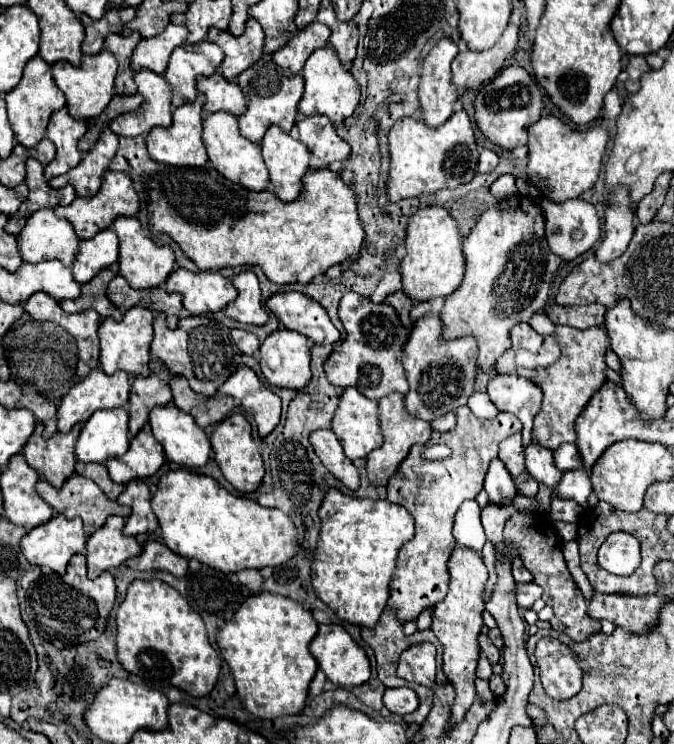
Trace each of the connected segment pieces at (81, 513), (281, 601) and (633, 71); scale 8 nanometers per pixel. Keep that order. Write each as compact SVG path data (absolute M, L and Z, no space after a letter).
M72 474L70 478L66 478L66 482L64 482L62 488L54 488L54 486L50 486L46 480L40 478L40 480L36 482L36 492L42 496L42 500L44 500L46 504L52 506L54 512L64 514L66 518L76 518L76 516L82 518L86 534L96 532L96 530L106 522L108 516L112 516L112 514L120 514L120 516L126 518L128 512L130 512L126 506L122 508L118 502L108 500L108 498L104 496L104 492L102 492L102 490L92 482L92 480L82 478L82 476L78 476L78 474Z
M270 592L250 596L234 612L234 618L224 624L216 642L234 676L236 694L250 714L272 720L278 716L294 716L304 710L308 684L318 670L308 650L308 642L316 632L318 624L310 610L290 598Z
M630 56L628 64L626 64L626 72L628 72L628 82L626 82L626 90L632 94L640 88L640 76L650 70L650 66L646 64L644 56Z

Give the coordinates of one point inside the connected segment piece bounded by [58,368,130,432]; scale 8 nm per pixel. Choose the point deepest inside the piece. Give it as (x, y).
(98, 390)

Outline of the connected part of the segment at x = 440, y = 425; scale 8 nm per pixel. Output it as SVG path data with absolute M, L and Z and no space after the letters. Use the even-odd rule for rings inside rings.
M448 412L448 414L444 414L444 416L440 416L440 418L436 418L436 420L430 422L432 430L450 430L454 424L456 424L454 412Z

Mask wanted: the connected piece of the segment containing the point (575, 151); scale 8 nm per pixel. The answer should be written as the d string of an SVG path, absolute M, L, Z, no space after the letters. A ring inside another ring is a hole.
M542 116L534 126L530 126L528 136L526 180L534 184L544 198L564 202L582 196L594 186L608 144L608 132L604 128L570 128L570 124L556 116Z

